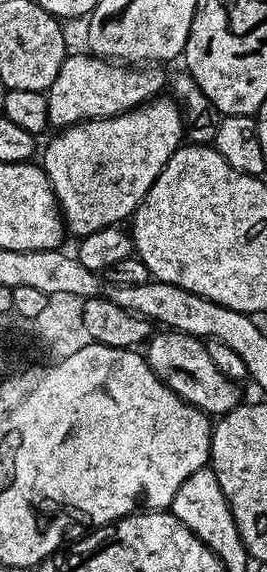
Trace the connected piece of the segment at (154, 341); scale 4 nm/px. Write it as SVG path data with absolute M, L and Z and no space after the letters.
M157 331L149 337L143 349L143 356L149 362L151 371L155 371L157 378L171 391L175 391L175 395L179 395L204 413L224 415L230 413L236 405L242 404L242 386L227 379L227 375L223 375L223 371L215 367L205 347L206 342L202 338L192 337L186 333Z

